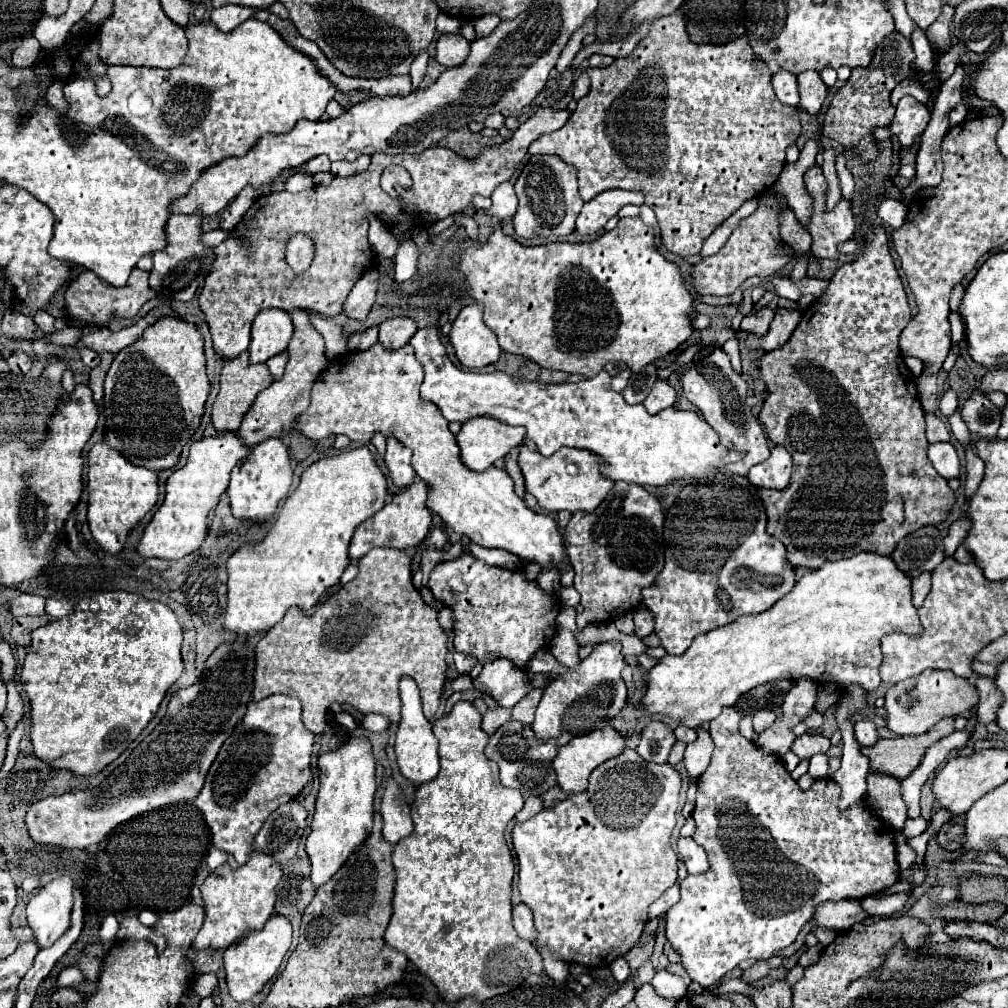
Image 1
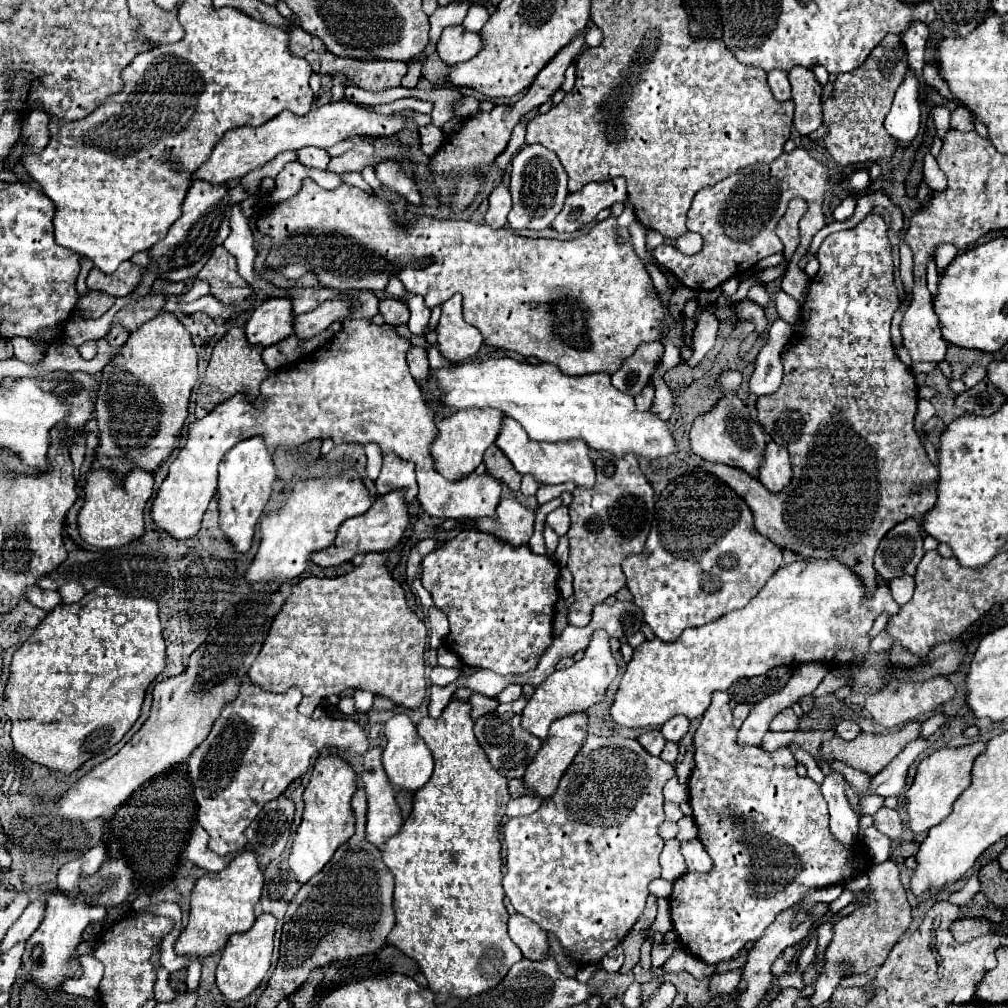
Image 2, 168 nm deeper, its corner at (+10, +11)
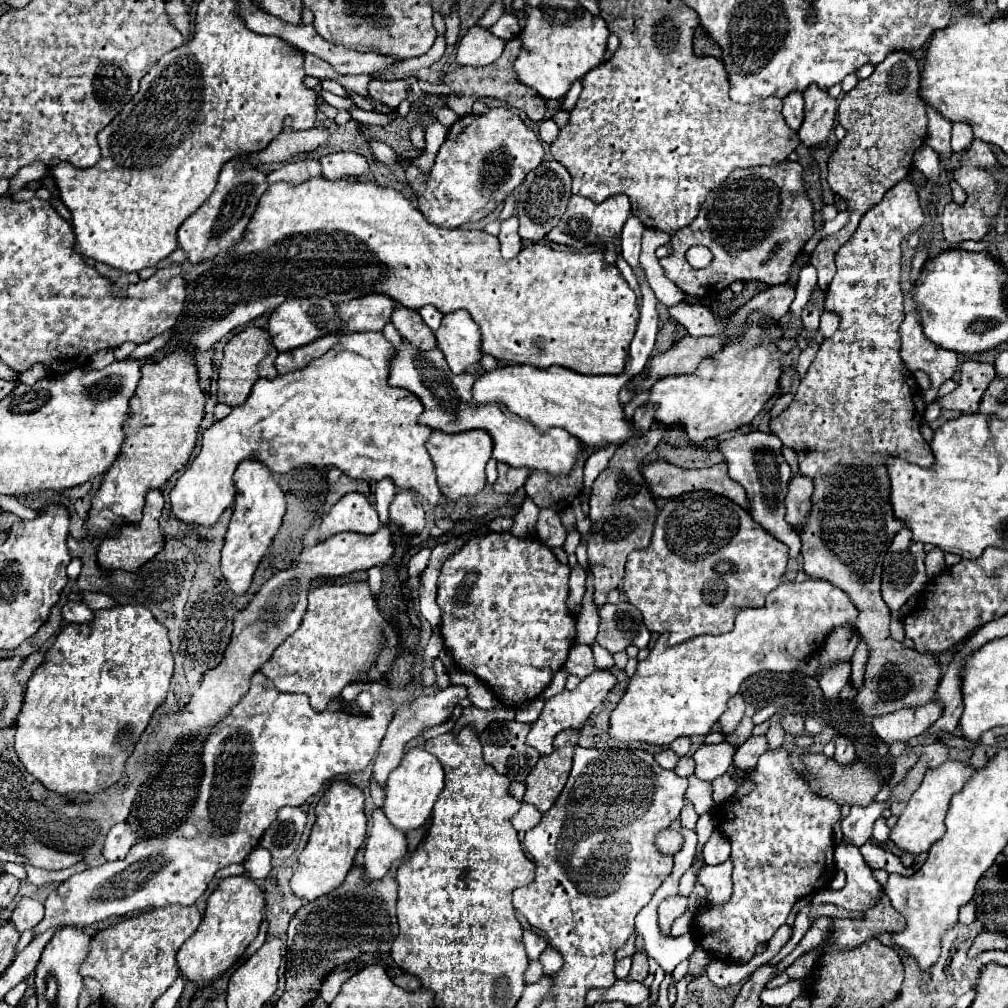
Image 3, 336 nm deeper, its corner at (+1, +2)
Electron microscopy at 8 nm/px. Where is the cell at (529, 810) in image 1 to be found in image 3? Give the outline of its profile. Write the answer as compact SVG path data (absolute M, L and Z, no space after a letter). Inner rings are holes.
M524 804L512 818L512 826L518 830L518 832L528 832L530 828L534 828L538 822L540 822L540 812L532 806L532 804Z

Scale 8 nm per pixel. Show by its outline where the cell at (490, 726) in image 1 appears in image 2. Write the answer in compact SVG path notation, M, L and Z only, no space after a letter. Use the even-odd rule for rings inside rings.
M473 693L471 699L469 699L469 703L471 703L471 707L473 707L473 709L471 709L471 719L473 719L473 721L477 721L481 715L485 715L485 713L489 713L489 711L495 711L497 705L499 705L497 699L489 699L489 697L479 695L479 693Z

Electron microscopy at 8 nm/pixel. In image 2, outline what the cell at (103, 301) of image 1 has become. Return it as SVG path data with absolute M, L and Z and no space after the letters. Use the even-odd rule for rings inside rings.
M131 261L121 263L121 267L113 275L105 275L97 271L97 267L93 267L87 273L87 287L91 291L105 291L113 297L125 297L143 281L143 275L145 267L139 267Z

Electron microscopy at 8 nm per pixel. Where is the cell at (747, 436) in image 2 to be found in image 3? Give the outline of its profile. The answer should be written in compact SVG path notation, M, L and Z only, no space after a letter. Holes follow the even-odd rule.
M748 432L748 434L738 434L730 440L724 440L720 444L720 452L726 458L730 478L738 484L744 486L748 502L750 502L750 516L756 524L760 524L768 534L772 534L776 540L784 542L788 546L788 558L796 558L800 554L800 536L790 528L790 524L784 520L786 506L784 498L788 494L788 480L790 480L790 466L784 460L782 452L782 442L778 436L770 432Z

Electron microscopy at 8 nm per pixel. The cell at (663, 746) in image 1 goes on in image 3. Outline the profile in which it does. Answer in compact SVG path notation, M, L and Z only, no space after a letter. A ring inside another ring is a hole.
M666 748L666 750L662 750L662 752L656 754L656 762L658 762L662 768L666 768L666 770L674 770L676 764L678 764L678 760L680 760L680 756L678 756L676 752L672 752L670 748Z

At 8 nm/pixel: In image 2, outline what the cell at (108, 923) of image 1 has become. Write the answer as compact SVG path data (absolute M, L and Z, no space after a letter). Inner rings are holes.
M51 893L45 901L45 917L37 931L29 937L23 953L23 971L43 989L55 991L73 973L79 973L79 955L76 950L81 943L81 934L87 923L102 921L106 917L103 906L83 907L81 903L71 903L61 893Z

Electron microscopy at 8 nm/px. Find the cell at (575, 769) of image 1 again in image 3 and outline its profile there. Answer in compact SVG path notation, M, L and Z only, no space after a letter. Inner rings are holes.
M560 732L554 738L554 752L542 756L526 776L524 802L534 804L540 812L550 810L568 780L572 754L578 746L578 734L580 732Z

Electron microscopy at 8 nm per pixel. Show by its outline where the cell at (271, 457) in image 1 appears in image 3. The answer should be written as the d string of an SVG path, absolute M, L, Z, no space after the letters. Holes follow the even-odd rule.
M246 460L236 470L236 506L230 518L230 526L226 532L226 542L222 548L222 576L228 588L242 596L254 578L258 564L262 562L268 546L280 530L284 516L284 492L278 486L278 480L270 474L270 470L258 460Z

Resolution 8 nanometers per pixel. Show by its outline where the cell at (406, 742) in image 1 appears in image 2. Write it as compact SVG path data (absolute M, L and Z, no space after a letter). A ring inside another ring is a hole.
M405 713L393 715L393 719L385 723L385 737L387 737L387 747L383 751L383 767L395 789L417 791L419 787L423 787L433 773L433 755L425 745L425 741L419 737L417 727L409 719L409 715Z

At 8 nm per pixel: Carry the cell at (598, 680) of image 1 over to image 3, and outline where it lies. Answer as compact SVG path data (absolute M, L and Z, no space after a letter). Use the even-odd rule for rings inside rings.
M598 670L592 676L580 680L580 684L576 686L576 690L572 690L572 692L564 690L564 692L552 696L550 700L546 700L544 710L540 714L540 720L532 724L532 730L530 730L528 738L526 738L526 744L534 746L542 756L550 754L554 750L554 746L552 746L554 736L560 734L562 730L570 730L570 728L572 730L580 730L584 726L584 722L588 720L590 712L604 702L606 694L612 690L614 684L616 684L616 676L610 670Z

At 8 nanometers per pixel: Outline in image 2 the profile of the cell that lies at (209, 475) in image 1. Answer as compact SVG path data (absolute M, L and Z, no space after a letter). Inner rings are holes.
M367 319L345 321L343 331L327 341L323 347L313 351L307 359L299 361L297 365L281 371L271 371L271 375L261 383L261 397L267 399L265 409L255 409L245 395L235 395L233 399L217 405L213 413L205 415L203 419L189 425L187 445L179 451L179 455L169 465L169 475L161 483L157 497L151 509L151 521L157 529L169 533L175 539L189 539L195 537L203 513L217 491L217 465L225 457L225 453L235 447L239 441L263 435L269 449L285 447L295 449L297 445L311 441L311 439L327 439L331 437L337 445L339 443L369 443L375 441L383 451L393 451L405 461L415 463L417 483L419 483L419 503L423 511L437 519L483 519L483 517L497 517L497 505L501 499L501 479L491 473L469 473L457 481L445 479L431 455L431 445L437 439L435 427L435 413L425 403L423 393L419 393L419 385L413 381L407 365L407 351L411 349L411 341L399 335L391 325L375 325Z

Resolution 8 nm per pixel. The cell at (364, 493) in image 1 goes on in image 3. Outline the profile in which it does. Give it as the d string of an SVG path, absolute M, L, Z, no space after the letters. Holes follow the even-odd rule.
M358 492L346 494L336 502L330 514L324 518L320 526L320 540L326 540L338 532L360 532L360 534L374 534L380 528L380 520L376 508Z

